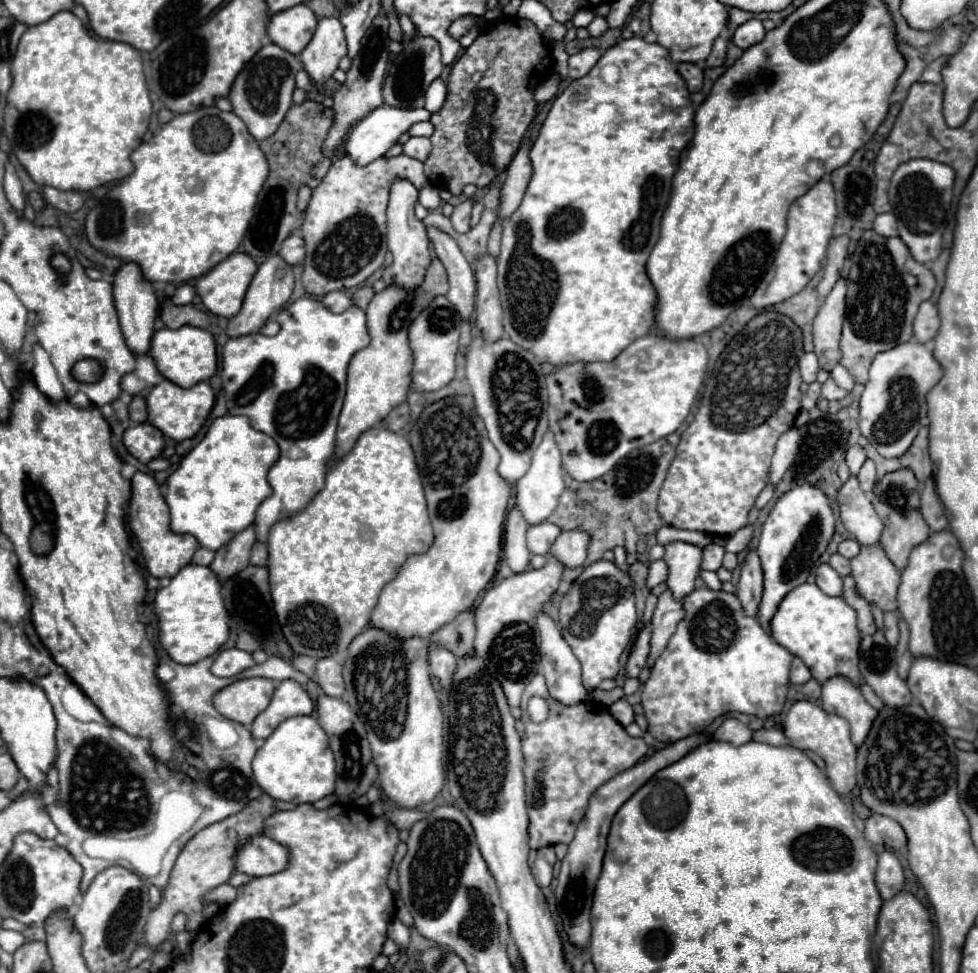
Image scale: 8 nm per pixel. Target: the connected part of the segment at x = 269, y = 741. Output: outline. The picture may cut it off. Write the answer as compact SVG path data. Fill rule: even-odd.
M294 716L276 726L252 760L256 784L274 800L312 804L334 792L334 754L314 716Z

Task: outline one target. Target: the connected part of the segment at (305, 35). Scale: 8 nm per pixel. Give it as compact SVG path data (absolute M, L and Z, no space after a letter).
M298 4L270 16L268 36L276 46L284 48L286 52L298 54L310 42L314 26L316 26L314 12L306 4Z

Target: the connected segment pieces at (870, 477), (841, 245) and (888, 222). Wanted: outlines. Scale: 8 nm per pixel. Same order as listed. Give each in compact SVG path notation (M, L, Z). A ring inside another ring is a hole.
M866 460L858 472L858 482L860 482L860 488L864 492L872 492L874 488L874 482L876 482L876 468L874 468L874 462L872 460Z
M836 236L836 238L830 240L830 246L828 246L828 262L826 262L826 268L824 268L824 278L822 278L820 286L818 286L820 300L826 298L826 292L830 292L830 288L840 278L840 270L842 270L844 258L848 254L848 244L850 244L850 238L848 236Z
M878 214L874 220L874 232L878 232L880 236L896 236L896 216L894 214Z

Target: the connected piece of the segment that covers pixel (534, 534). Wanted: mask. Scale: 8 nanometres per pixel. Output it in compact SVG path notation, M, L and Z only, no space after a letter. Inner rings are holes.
M540 522L536 526L530 526L526 532L526 542L528 542L528 550L532 554L542 554L546 556L550 550L550 544L554 544L554 540L558 538L562 530L550 522Z

